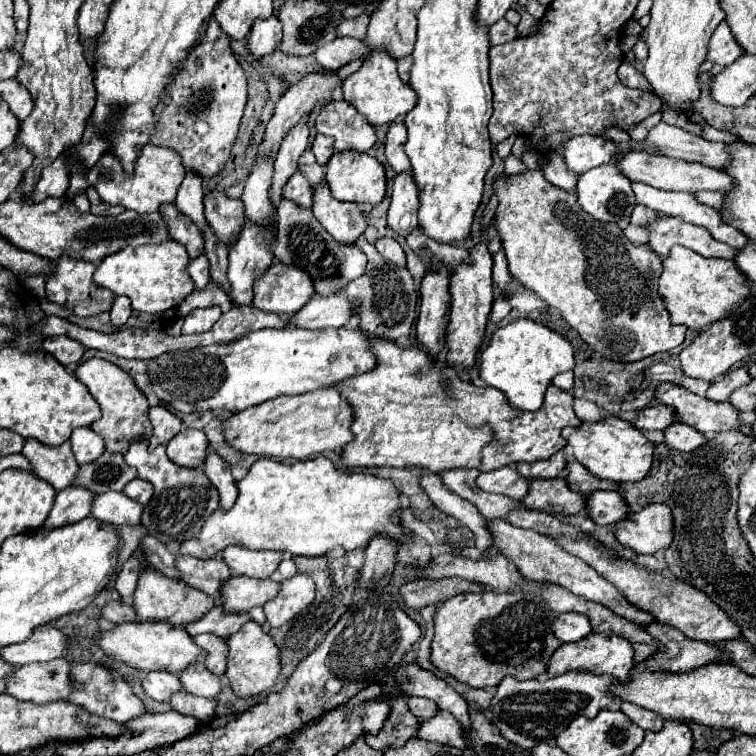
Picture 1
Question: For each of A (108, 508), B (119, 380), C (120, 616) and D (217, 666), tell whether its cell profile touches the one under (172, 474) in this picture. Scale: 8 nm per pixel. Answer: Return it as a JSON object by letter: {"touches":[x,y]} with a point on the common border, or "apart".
{"A":{"touches":[141,514]},"B":{"touches":[134,442]},"C":"apart","D":"apart"}

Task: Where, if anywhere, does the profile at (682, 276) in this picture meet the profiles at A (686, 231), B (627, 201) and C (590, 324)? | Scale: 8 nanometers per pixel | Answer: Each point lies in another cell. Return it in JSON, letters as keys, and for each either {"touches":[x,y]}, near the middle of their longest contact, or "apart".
{"A":{"touches":[696,252]},"B":"apart","C":{"touches":[664,301]}}

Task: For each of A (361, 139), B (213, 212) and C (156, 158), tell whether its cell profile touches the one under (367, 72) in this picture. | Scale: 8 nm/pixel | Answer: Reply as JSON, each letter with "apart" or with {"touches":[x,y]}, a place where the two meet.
{"A":{"touches":[359,112]},"B":"apart","C":"apart"}

